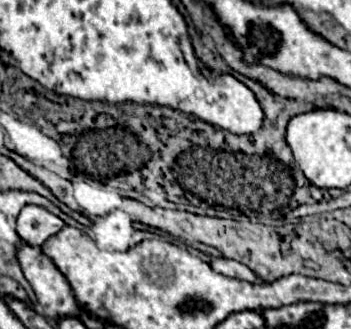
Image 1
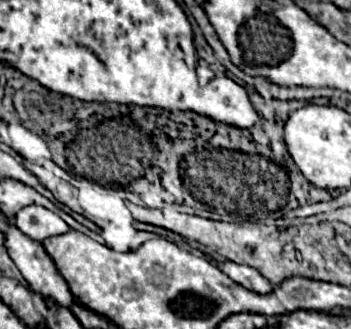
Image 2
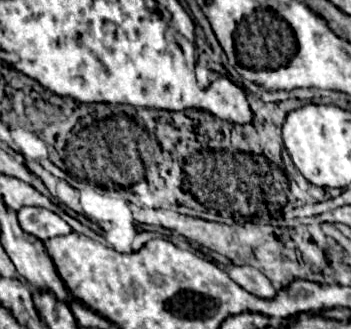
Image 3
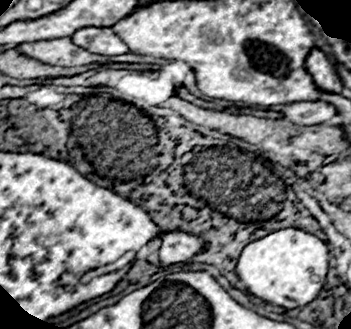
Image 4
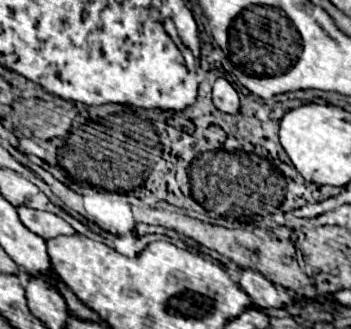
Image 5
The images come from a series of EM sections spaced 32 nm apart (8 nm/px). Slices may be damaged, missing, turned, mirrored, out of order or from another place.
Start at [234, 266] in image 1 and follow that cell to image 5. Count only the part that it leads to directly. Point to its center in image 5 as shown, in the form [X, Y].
[264, 294]

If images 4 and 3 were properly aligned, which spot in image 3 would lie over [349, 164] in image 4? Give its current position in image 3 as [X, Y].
[318, 265]

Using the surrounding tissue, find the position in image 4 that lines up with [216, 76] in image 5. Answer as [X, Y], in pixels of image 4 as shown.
[157, 260]

